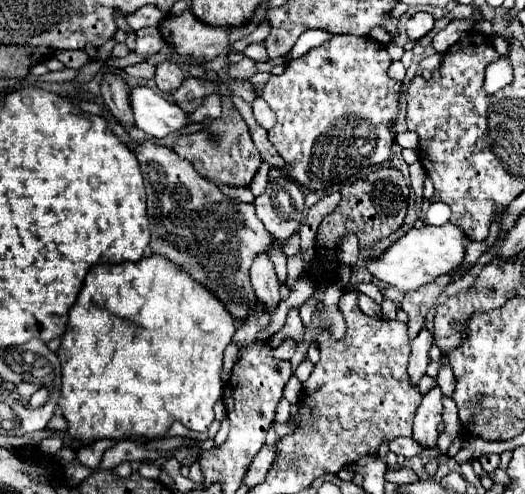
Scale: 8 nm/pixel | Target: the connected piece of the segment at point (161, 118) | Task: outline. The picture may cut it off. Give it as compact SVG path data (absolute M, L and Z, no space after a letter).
M145 85L133 87L129 91L129 101L135 125L143 129L149 137L161 139L187 127L187 113L179 105L169 103L165 97Z

